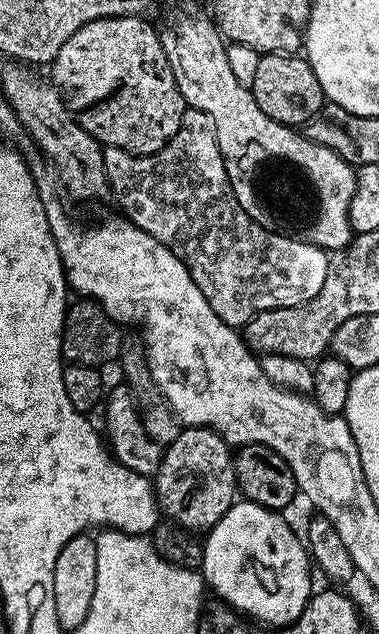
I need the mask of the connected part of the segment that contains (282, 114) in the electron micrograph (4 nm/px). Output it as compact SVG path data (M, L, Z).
M269 52L261 55L254 82L250 85L254 102L262 106L262 114L274 118L274 122L289 126L303 126L318 114L326 103L326 97L314 70L300 54Z

